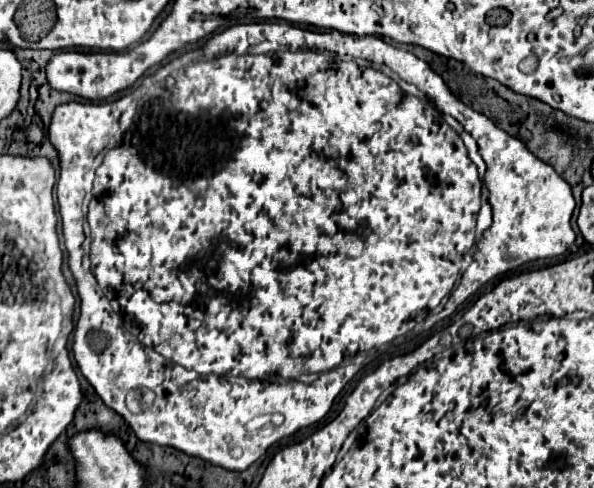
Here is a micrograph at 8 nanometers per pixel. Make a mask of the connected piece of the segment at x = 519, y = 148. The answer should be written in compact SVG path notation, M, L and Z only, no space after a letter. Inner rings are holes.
M275 20L275 21L272 21L272 22L270 22L270 21L266 21L266 22L263 22L263 23L254 23L254 24L237 24L237 25L234 25L234 26L232 26L232 28L228 28L228 30L225 30L225 31L223 31L223 32L222 32L222 33L219 33L219 34L214 34L214 35L213 35L213 36L212 36L212 37L211 37L211 38L210 38L210 39L209 39L209 40L208 40L208 42L207 42L207 43L206 43L206 44L205 44L205 45L204 45L204 46L202 46L202 48L201 48L201 49L198 49L198 50L194 50L194 51L190 51L190 52L187 52L187 53L185 53L185 54L183 54L183 55L181 55L181 56L183 56L183 57L186 57L186 59L188 59L188 62L187 62L187 61L186 61L186 63L184 63L184 62L182 62L182 64L186 64L186 66L180 66L180 68L174 68L174 70L170 70L170 74L168 74L168 76L166 76L166 78L164 78L164 84L162 84L162 80L160 80L160 82L156 82L156 84L154 84L154 86L152 86L152 88L148 88L148 92L146 92L146 94L144 94L144 98L142 98L142 100L140 100L140 102L138 102L138 108L142 108L142 116L138 116L138 114L136 114L136 118L134 118L134 124L132 124L132 128L130 128L130 130L128 130L128 132L124 132L124 134L122 134L122 136L124 136L124 138L126 138L126 142L122 142L122 144L120 144L120 146L118 146L118 144L116 144L116 146L114 146L114 136L116 136L116 134L118 134L118 123L119 123L119 120L120 120L120 116L122 116L122 112L124 112L124 110L126 110L126 106L128 106L128 104L130 104L130 102L132 102L132 96L124 96L124 98L120 98L120 100L116 100L116 102L102 102L102 103L98 103L98 104L96 104L96 103L93 103L93 102L70 102L70 103L66 103L66 104L62 104L62 106L58 106L58 108L56 108L56 112L54 112L54 116L52 116L52 124L50 124L50 130L48 130L48 134L50 134L50 142L52 142L52 144L54 144L54 148L56 148L56 150L58 150L58 154L60 154L60 180L58 180L58 186L56 186L56 196L58 196L58 206L60 206L60 216L62 216L62 232L64 232L64 240L66 240L66 250L68 250L68 266L70 266L70 270L72 270L72 274L74 274L74 278L76 278L76 282L78 282L78 294L80 294L80 320L78 320L78 324L76 324L76 330L74 330L74 346L72 346L72 352L74 352L74 358L76 358L76 364L78 364L78 368L80 368L80 372L82 372L82 376L84 376L84 378L86 378L86 380L88 380L88 382L90 382L90 384L92 384L92 386L94 386L94 390L96 390L96 392L98 392L98 396L100 396L100 398L102 398L102 400L104 400L104 404L106 404L106 406L108 406L108 408L112 408L112 410L116 410L116 412L118 412L118 414L120 414L120 416L122 416L122 418L124 418L124 420L126 420L126 422L128 422L128 424L130 424L130 426L132 426L132 430L134 430L134 432L136 432L136 436L138 436L138 438L140 438L140 440L142 440L142 442L152 442L152 444L160 444L160 446L172 446L172 448L178 448L178 450L182 450L182 452L186 452L186 454L190 454L190 456L198 456L198 458L204 458L204 460L208 460L208 462L212 462L212 464L216 464L216 466L222 466L222 468L228 468L228 470L246 470L246 468L248 468L248 466L250 466L250 464L252 464L252 462L256 462L256 460L258 460L258 458L260 458L260 456L262 456L262 454L264 454L264 450L266 450L266 448L268 448L268 446L270 446L270 444L274 444L274 442L276 442L276 440L280 440L280 438L284 438L284 436L290 436L290 434L294 434L294 432L296 432L296 430L300 430L300 428L306 428L306 426L310 426L310 424L314 424L314 422L318 422L318 420L322 420L322 418L324 418L324 416L326 416L326 414L328 414L328 410L330 410L330 406L332 406L332 402L334 402L334 398L336 398L336 396L338 396L338 394L340 394L340 390L342 390L342 388L344 388L344 386L346 386L346 384L348 384L348 382L350 382L350 380L352 380L352 378L354 378L354 376L356 376L356 374L358 374L358 370L360 370L360 366L358 366L358 364L350 364L350 362L352 362L352 358L356 358L356 354L360 354L360 352L366 352L366 354L368 354L368 352L372 352L372 350L378 350L378 348L380 348L380 346L384 346L384 344L388 344L388 342L392 342L392 340L394 340L394 338L396 338L396 336L400 336L400 334L403 334L403 336L401 336L401 337L400 337L400 338L401 338L401 339L404 339L404 338L406 338L406 337L408 337L408 336L410 336L410 335L415 335L415 334L418 334L418 333L421 333L421 332L422 332L422 331L423 331L423 329L422 329L422 326L423 326L423 323L424 323L424 321L425 321L425 319L426 319L426 318L427 318L427 316L428 316L428 315L429 315L429 314L432 314L432 313L433 313L433 310L434 310L434 309L435 309L435 308L437 308L437 307L438 307L438 305L440 305L440 304L441 304L441 303L442 303L442 302L443 302L443 301L444 301L444 300L445 300L445 299L446 299L446 298L447 298L447 297L448 297L448 296L449 296L449 295L450 295L450 296L449 296L449 298L448 298L448 302L446 302L446 304L444 304L444 310L442 310L442 312L440 312L440 314L438 314L438 316L434 316L434 318L432 318L432 320L442 320L442 318L446 318L446 316L450 316L450 314L453 314L453 313L454 313L454 312L455 312L455 311L456 311L456 309L457 309L457 308L458 308L458 306L460 306L460 304L462 304L462 302L464 302L464 300L466 300L466 299L467 299L467 298L468 298L468 296L472 296L472 294L474 294L474 292L476 292L476 290L478 290L478 288L480 288L480 286L482 286L482 284L486 284L486 282L490 282L490 280L492 280L492 278L496 278L496 276L498 276L498 274L504 274L504 272L508 272L508 270L512 270L512 268L518 268L518 266L522 266L522 264L526 264L526 262L534 262L534 260L542 260L542 258L554 258L554 256L560 256L560 254L564 254L564 252L566 252L566 250L568 250L568 248L570 248L570 244L572 244L572 242L574 242L574 230L572 230L572 226L570 226L570 218L572 218L572 212L574 212L574 206L576 206L576 202L574 202L574 196L572 196L572 188L570 188L570 186L568 186L568 182L566 182L566 180L564 180L564 178L562 178L562 176L558 176L558 174L556 174L556 170L554 170L554 168L552 168L552 166L548 166L548 164L544 164L544 162L542 162L542 160L538 160L538 158L536 158L536 156L534 156L534 154L532 154L532 152L530 152L530 150L528 150L528 148L526 148L526 146L524 146L524 144L522 144L522 142L520 142L520 140L516 140L516 138L512 138L512 136L508 136L508 134L506 134L506 132L504 132L504 130L500 130L500 128L498 128L498 126L494 126L494 124L492 124L492 122L490 122L490 120L488 120L488 118L486 118L486 116L484 116L484 114L480 114L480 112L476 112L476 110L472 110L472 108L468 108L468 106L466 106L466 104L462 104L462 102L460 102L460 100L458 100L458 98L456 98L456 96L454 96L454 94L452 94L452 92L450 92L450 88L448 88L448 86L446 86L446 84L444 84L444 80L442 80L442 78L440 78L440 76L438 76L438 74L436 74L436 72L434 72L434 70L430 70L430 66L428 66L428 64L426 64L426 62L424 62L424 60L420 60L420 58L416 58L416 56L414 56L414 54L410 54L410 52L406 52L406 50L398 50L398 48L394 48L394 46L390 46L390 44L386 44L386 42L382 42L382 40L380 40L380 38L374 38L374 36L372 36L372 38L354 38L354 36L350 36L350 34L342 34L342 32L338 32L338 30L326 30L326 32L312 32L312 30L309 30L309 29L302 29L302 28L299 28L299 27L297 27L297 26L294 26L294 25L292 25L292 24L291 24L291 23L288 23L288 22L286 22L286 21L283 21L283 20L277 20L277 21L276 21L276 20ZM260 44L262 44L262 54L245 54L245 53L248 53L248 52L252 52L252 50L258 50L258 48L256 48L256 46L260 46ZM312 50L316 50L316 52L323 52L323 51L326 51L326 52L330 52L330 53L332 53L332 54L336 54L336 56L352 56L352 58L364 58L364 60L370 60L370 62L374 62L374 64L386 64L386 66L388 66L388 68L390 68L390 70L392 70L392 72L396 72L396 74L398 74L398 76L400 76L400 78L402 78L402 80L404 80L404 82L408 82L408 84L414 84L414 86L416 86L416 88L418 88L418 90L420 90L420 92L422 92L422 94L424 94L424 96L426 96L426 98L428 98L428 100L430 100L430 102L428 102L428 100L420 100L420 98L416 98L416 96L408 96L408 94L404 94L404 92L402 92L402 90L400 90L400 86L398 86L398 84L396 84L396 82L394 82L394 80L392 80L392 78L388 78L388 76L386 76L386 74L382 74L382 72L378 72L378 70L374 70L374 68L372 68L372 66L370 66L370 64L362 64L362 62L356 62L356 60L340 60L340 58L336 58L336 76L330 76L330 74L334 74L334 70L328 70L328 68L326 68L326 66L328 66L328 62L326 62L326 58L328 58L328 56L322 56L322 54L316 54L316 52L312 52ZM302 86L306 86L306 90L308 90L308 96L306 96L306 100L304 100L304 98L302 98L302 94L300 94L300 96L296 96L296 92L298 92L298 88L302 88ZM82 181L84 181L84 182L85 182L85 183L86 183L86 186L85 186L85 192L86 192L86 198L87 198L87 200L85 200L85 201L84 201L84 203L83 203L83 208L88 208L88 205L89 205L89 203L90 203L90 202L91 202L91 200L92 200L92 199L93 199L93 198L94 198L94 197L93 197L93 195L92 195L92 183L93 183L93 181L94 181L94 196L96 196L96 200L94 200L94 202L92 202L92 204L90 204L90 212L88 212L88 222L90 222L90 228L92 228L92 246L90 246L90 244L91 244L91 237L90 237L90 228L89 228L89 225L88 225L88 223L87 223L87 221L85 221L85 223L84 223L84 224L83 224L83 229L84 229L84 232L82 232L82 222L84 222L84 214L82 214L82 200L84 200L84 188L82 188ZM474 226L476 226L476 235L477 235L477 237L478 237L478 239L479 239L479 238L480 238L480 237L481 237L481 236L482 236L482 238L480 238L480 240L478 240L478 248L480 248L480 250L476 250L476 252L474 252L474 262L472 262L472 264L470 264L470 268L468 268L468 270L466 270L466 271L465 271L465 272L464 272L464 273L463 273L463 274L462 274L462 275L461 275L461 278L460 278L460 282L459 282L459 284L458 284L458 286L456 286L456 289L455 289L455 290L454 290L454 289L453 289L453 291L452 291L452 286L454 286L454 282L456 282L456 276L458 276L458 270L460 270L460 264L462 264L462 256L464 256L464 254L466 254L466 252L468 252L468 250L470 250L470 248L472 248L472 246L474 246L474 242L476 242L476 236L474 236ZM272 376L278 376L278 378L282 378L282 379L280 379L280 380L281 380L281 382L283 382L283 383L278 383L278 382L269 382L269 381L263 381L263 380L268 380L268 378L272 378ZM130 392L134 392L134 410L130 410L130 406L128 406L128 394L130 394Z

